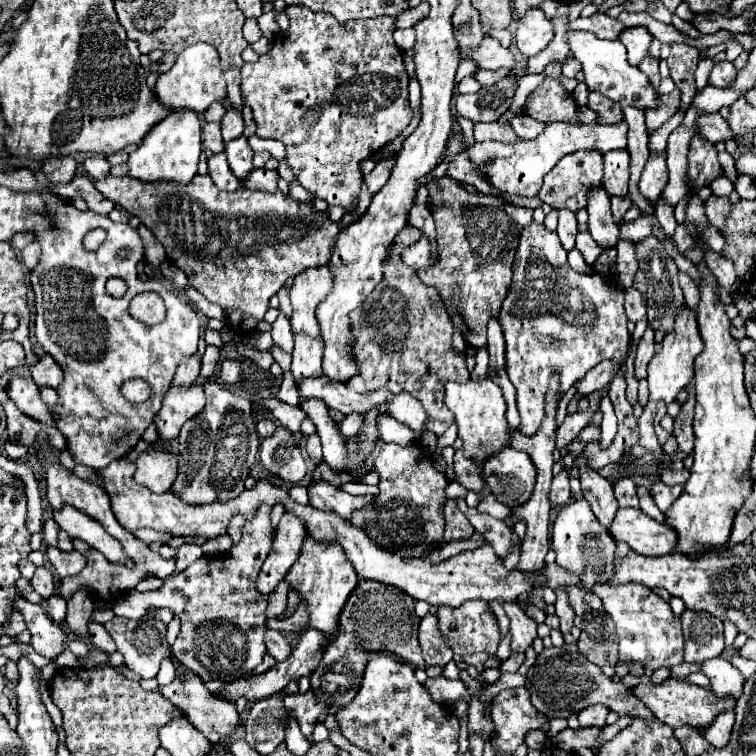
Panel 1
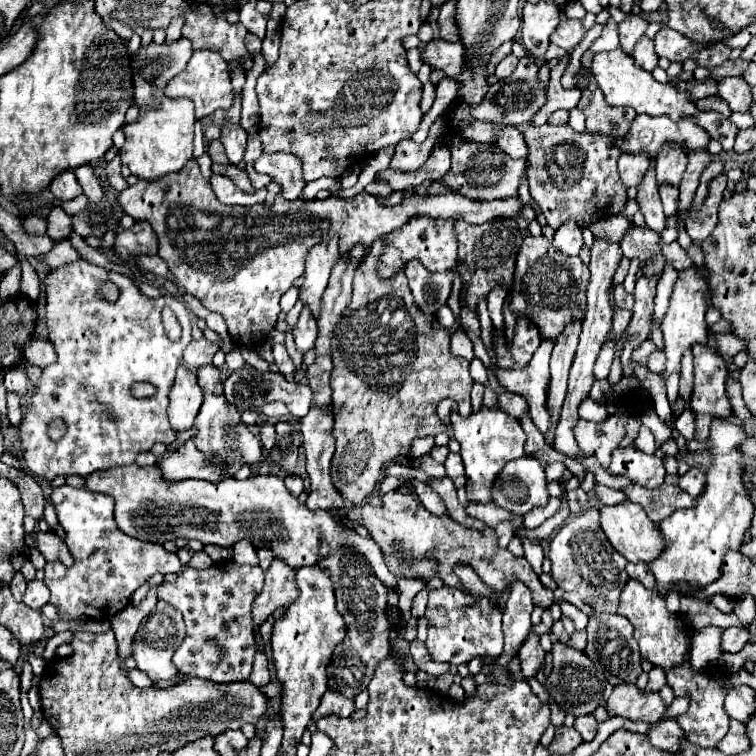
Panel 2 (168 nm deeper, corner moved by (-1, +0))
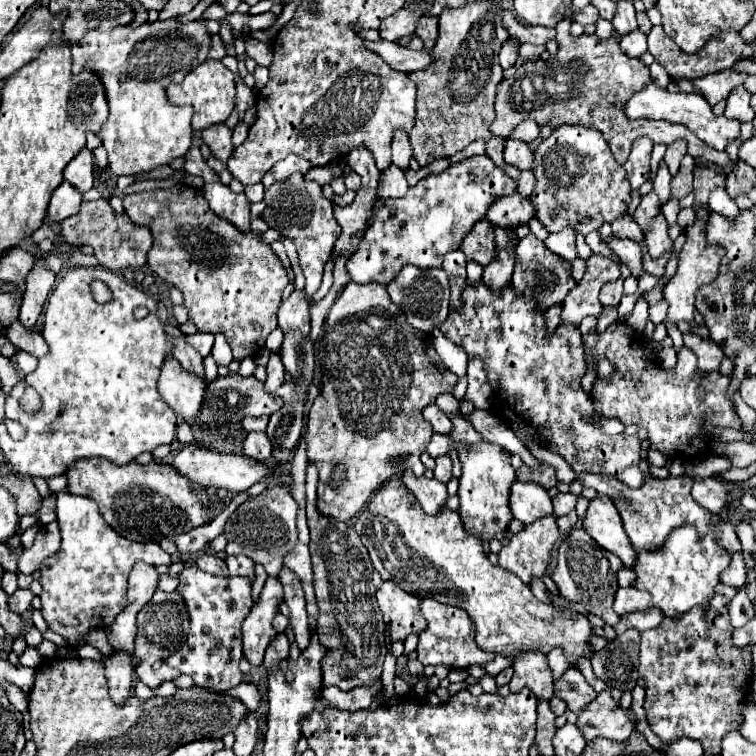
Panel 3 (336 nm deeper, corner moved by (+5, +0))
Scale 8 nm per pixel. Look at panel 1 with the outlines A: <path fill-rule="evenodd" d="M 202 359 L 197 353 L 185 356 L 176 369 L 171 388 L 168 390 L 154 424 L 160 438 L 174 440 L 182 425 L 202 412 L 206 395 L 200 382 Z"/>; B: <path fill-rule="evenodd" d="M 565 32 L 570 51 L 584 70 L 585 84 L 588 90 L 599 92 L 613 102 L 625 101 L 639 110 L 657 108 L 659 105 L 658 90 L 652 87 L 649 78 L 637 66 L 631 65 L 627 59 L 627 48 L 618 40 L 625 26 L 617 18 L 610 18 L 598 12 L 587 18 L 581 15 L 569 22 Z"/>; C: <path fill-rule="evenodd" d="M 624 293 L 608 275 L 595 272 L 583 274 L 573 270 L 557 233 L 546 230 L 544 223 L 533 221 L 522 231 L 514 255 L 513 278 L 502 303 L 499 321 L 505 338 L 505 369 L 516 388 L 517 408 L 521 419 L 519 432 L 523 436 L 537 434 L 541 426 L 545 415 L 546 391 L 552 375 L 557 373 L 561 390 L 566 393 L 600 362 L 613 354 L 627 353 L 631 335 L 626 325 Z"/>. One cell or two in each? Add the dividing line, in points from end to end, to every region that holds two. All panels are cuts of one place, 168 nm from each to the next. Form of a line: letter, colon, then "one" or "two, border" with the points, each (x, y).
A: two, border (199, 381), (186, 386), (171, 386)
B: two, border (568, 30), (582, 30), (590, 32), (599, 38), (616, 39)
C: one

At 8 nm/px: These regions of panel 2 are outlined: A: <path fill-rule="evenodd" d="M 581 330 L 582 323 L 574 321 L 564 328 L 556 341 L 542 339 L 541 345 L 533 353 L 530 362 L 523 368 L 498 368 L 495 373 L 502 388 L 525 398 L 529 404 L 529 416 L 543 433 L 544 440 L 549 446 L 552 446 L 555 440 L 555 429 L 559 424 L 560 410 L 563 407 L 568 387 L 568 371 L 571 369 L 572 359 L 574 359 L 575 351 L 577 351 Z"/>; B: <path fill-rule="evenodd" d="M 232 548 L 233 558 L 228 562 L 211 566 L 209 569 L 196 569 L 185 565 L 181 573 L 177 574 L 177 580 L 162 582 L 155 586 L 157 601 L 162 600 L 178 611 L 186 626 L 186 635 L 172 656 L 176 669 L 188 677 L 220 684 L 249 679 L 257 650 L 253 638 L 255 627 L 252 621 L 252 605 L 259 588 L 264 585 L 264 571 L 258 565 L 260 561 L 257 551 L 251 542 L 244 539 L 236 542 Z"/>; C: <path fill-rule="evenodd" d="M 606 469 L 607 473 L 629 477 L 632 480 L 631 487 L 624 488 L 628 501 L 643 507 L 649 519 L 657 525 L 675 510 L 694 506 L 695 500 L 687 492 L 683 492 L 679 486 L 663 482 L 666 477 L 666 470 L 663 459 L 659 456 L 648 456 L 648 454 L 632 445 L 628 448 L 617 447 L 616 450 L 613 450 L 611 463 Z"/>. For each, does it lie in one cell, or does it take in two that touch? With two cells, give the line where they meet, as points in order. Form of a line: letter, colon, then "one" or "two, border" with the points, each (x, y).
A: two, border (554, 341), (549, 357), (549, 382), (545, 400), (549, 423), (543, 433)
B: two, border (231, 560), (237, 564), (257, 565)
C: two, border (663, 482), (661, 485), (652, 488), (632, 483)

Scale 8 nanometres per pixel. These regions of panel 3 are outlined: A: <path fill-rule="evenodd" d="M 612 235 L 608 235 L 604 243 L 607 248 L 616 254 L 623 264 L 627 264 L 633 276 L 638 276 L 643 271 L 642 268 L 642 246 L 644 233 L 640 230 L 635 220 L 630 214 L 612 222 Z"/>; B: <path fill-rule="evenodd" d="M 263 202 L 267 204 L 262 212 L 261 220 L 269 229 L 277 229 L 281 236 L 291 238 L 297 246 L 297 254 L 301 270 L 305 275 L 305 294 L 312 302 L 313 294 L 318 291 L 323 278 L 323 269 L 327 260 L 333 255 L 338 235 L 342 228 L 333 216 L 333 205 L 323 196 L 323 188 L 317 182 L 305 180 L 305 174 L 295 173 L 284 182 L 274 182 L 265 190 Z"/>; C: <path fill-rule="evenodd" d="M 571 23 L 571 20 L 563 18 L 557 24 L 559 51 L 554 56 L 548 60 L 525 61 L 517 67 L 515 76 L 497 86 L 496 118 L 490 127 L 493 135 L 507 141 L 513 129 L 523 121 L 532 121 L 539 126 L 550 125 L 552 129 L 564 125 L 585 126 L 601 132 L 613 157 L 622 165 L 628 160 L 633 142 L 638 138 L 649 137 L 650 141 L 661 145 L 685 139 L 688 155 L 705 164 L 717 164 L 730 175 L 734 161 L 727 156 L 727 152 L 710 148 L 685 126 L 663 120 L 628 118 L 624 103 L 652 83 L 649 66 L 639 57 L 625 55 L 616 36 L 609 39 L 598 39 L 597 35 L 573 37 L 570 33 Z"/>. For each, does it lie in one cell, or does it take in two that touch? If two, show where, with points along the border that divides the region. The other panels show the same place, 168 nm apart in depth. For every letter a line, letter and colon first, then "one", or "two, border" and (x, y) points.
A: two, border (612, 235), (632, 239), (639, 243)
B: one
C: one

